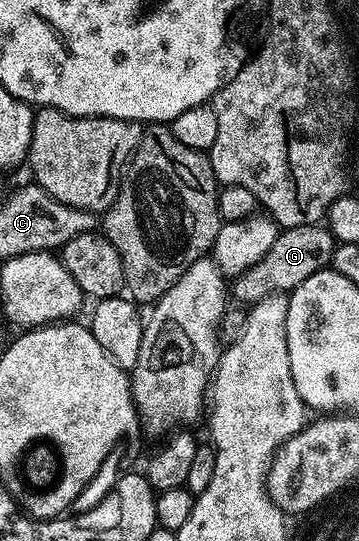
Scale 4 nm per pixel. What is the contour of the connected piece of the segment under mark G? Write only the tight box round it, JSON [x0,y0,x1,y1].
[232,223,336,305]

